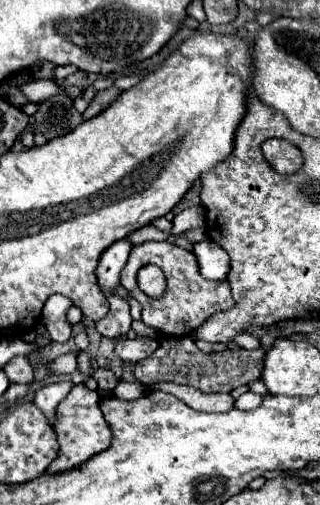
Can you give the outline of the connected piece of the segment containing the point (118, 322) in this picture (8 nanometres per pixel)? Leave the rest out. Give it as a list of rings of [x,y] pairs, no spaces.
[[[105,293],[109,301],[109,313],[97,321],[97,331],[107,339],[119,339],[125,337],[131,327],[131,315],[129,315],[129,303],[123,299],[115,299],[113,293]]]

